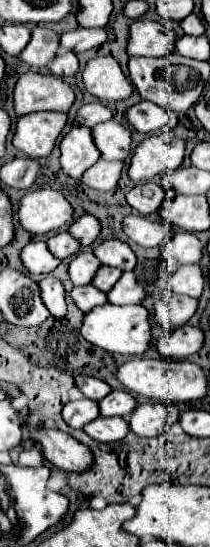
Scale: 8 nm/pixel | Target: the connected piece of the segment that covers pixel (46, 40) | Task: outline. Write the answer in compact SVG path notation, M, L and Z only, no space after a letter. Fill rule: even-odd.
M37 26L37 28L33 28L31 40L23 48L19 58L33 68L45 68L47 62L51 62L51 58L55 58L57 50L59 50L59 34L55 34L53 30L45 28L45 26Z

